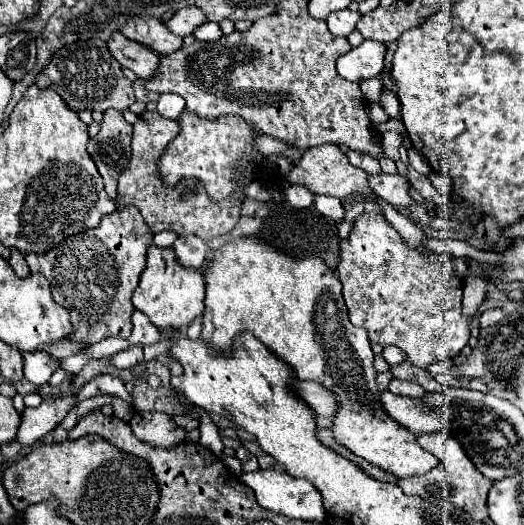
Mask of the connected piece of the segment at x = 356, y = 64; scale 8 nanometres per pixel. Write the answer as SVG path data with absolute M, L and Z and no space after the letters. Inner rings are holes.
M365 40L361 46L343 54L337 60L337 72L349 82L361 82L367 78L375 78L383 70L387 46L375 40Z

